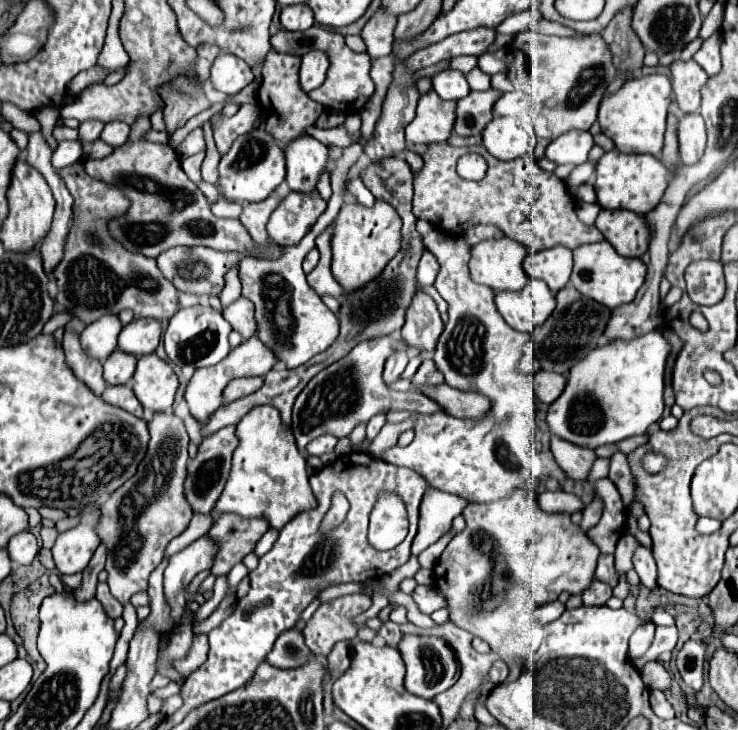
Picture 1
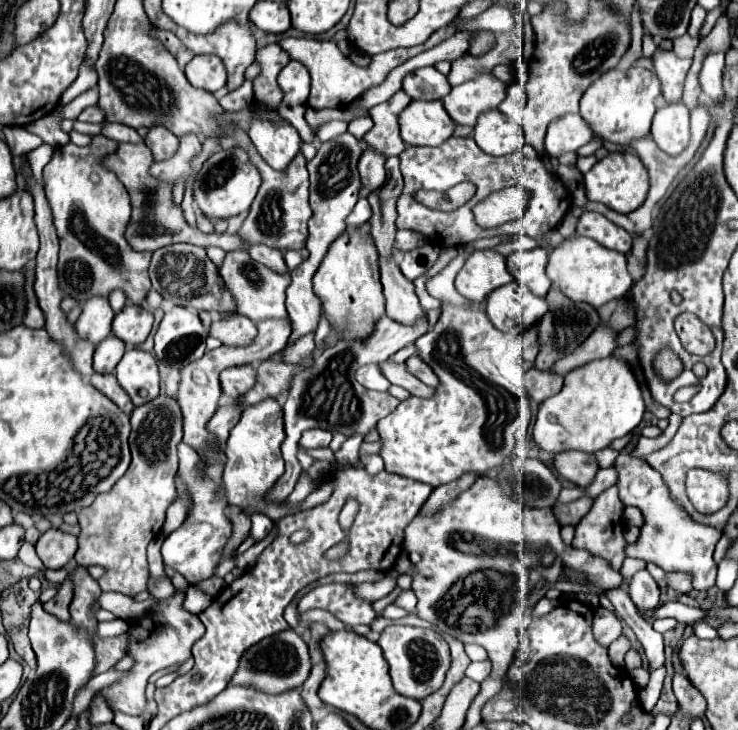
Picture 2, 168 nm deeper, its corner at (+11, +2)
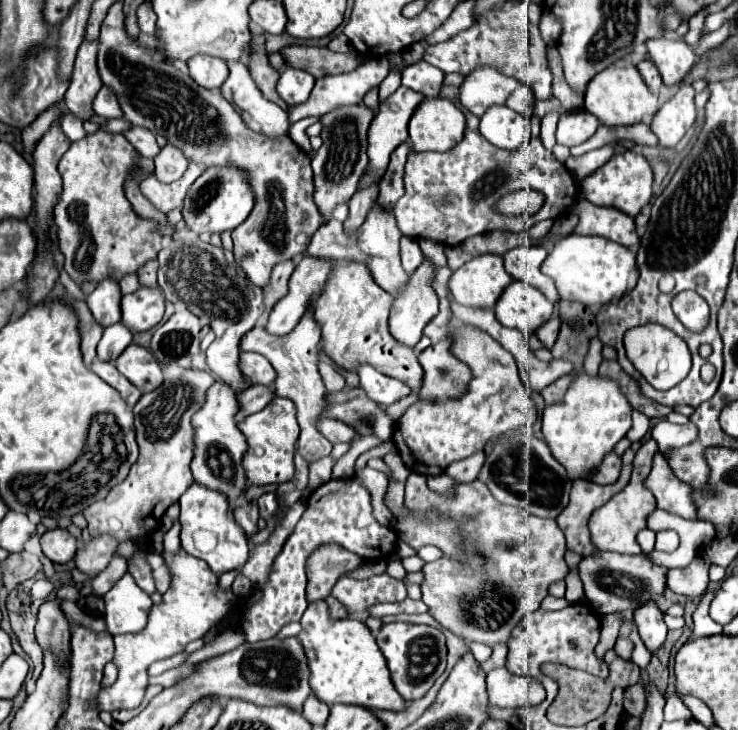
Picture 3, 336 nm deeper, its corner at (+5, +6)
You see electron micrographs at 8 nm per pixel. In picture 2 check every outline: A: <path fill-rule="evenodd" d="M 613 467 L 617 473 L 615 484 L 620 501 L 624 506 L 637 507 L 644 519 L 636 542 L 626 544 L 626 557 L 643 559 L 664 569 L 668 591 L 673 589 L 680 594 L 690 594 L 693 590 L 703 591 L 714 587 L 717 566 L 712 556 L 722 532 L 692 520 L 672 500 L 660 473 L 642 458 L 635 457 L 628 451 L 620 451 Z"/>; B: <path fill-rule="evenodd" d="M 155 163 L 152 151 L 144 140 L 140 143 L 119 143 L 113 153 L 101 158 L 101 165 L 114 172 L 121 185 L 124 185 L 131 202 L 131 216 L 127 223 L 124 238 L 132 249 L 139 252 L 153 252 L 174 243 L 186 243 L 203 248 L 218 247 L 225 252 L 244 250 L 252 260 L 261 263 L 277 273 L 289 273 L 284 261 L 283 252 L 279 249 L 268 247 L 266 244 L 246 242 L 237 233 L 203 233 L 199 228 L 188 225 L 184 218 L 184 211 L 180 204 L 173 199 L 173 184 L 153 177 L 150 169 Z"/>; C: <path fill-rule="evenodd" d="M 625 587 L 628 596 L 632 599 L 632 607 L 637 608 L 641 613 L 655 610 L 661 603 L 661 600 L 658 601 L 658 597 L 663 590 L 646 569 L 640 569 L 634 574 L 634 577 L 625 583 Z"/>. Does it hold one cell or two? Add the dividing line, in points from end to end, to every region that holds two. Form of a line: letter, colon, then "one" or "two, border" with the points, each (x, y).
A: two, border (666, 572), (668, 570), (687, 572), (692, 580), (694, 589)
B: one
C: one

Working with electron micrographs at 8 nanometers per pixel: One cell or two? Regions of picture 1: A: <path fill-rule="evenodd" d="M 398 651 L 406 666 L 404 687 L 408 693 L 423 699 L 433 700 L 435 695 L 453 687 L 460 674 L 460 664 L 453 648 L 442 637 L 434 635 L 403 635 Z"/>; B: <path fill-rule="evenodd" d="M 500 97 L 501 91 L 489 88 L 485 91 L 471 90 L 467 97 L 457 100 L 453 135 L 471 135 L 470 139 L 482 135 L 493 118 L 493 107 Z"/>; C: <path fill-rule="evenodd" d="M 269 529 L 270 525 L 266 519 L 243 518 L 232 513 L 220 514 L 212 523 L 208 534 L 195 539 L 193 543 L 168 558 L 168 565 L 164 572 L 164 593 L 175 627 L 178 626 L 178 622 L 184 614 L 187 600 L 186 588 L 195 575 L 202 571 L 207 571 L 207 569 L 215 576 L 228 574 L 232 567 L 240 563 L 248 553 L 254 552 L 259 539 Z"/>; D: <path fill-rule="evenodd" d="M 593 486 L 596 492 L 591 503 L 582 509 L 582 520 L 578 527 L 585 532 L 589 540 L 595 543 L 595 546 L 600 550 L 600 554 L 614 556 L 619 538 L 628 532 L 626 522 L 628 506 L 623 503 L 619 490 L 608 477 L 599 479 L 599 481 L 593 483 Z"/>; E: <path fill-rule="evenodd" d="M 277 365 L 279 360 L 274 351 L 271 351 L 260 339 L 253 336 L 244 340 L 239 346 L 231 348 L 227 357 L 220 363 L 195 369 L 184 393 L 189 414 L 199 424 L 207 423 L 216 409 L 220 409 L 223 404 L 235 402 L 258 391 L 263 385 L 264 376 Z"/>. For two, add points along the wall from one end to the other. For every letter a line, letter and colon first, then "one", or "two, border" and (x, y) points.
A: one
B: one
C: two, border (208, 533), (218, 545), (218, 551), (214, 556), (210, 570)
D: two, border (596, 491), (603, 501), (602, 512), (596, 523), (585, 532)
E: two, border (263, 376), (252, 375), (234, 378), (222, 391), (224, 403)

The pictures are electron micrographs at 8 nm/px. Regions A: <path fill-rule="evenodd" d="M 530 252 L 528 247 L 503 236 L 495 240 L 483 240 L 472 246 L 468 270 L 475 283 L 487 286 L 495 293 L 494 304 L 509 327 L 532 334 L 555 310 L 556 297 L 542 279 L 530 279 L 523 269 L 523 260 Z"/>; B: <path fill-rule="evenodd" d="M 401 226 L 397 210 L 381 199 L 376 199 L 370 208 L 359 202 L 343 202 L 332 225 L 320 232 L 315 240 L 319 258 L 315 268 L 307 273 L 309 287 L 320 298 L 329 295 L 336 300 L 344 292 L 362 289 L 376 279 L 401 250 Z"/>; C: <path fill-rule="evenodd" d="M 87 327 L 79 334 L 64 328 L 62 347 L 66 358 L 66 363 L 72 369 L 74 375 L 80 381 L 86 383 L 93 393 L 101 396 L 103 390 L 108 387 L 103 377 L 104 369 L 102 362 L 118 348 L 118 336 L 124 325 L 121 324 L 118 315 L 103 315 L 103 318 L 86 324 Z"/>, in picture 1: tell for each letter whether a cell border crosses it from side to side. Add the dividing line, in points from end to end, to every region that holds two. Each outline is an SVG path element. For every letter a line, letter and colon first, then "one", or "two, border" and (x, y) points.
A: two, border (530, 280), (520, 289), (507, 289), (495, 294)
B: two, border (332, 225), (330, 272), (343, 292)
C: two, border (80, 335), (80, 346), (88, 354), (101, 362)

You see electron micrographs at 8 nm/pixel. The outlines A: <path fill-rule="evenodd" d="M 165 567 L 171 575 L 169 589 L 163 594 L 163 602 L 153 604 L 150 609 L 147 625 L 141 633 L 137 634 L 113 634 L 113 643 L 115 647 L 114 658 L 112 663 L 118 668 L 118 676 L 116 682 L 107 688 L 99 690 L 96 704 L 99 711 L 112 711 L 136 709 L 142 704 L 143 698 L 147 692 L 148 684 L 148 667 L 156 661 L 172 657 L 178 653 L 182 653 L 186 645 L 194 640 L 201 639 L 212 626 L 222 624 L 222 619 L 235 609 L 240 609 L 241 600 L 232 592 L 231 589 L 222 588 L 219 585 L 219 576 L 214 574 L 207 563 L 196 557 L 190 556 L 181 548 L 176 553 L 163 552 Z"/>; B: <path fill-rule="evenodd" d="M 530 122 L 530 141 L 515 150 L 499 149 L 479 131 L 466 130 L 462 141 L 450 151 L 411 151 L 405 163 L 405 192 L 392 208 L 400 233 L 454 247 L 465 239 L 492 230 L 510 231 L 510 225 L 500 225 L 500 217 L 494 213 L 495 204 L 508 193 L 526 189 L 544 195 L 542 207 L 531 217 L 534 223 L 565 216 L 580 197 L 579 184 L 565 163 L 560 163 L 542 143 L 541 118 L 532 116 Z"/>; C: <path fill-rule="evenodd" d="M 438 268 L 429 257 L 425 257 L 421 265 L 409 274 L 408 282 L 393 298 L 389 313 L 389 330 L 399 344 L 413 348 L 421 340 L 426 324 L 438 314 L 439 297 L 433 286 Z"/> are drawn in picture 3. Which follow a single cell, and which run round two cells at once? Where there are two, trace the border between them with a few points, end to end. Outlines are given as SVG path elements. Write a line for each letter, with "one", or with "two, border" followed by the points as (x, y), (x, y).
A: one
B: one
C: one

